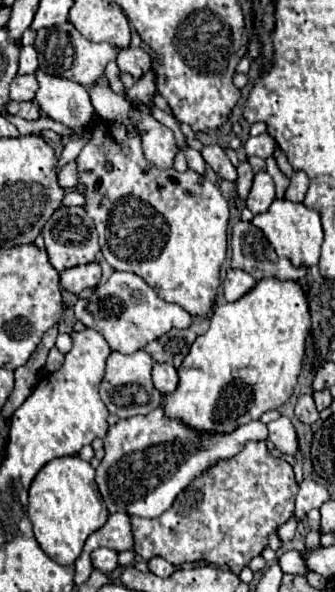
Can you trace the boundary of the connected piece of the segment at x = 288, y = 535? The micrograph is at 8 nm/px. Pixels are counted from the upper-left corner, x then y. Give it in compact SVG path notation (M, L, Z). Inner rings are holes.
M291 518L287 524L283 524L283 526L277 530L279 540L281 540L281 542L289 542L289 540L295 536L295 528L297 528L297 522L295 522L295 518Z

